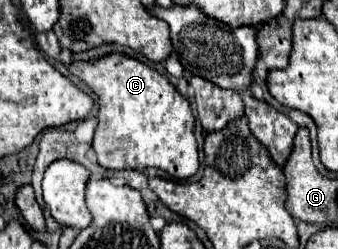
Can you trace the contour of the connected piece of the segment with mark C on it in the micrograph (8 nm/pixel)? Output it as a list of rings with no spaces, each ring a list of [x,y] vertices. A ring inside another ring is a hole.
[[[111,51],[95,61],[73,61],[69,71],[85,81],[99,99],[93,149],[105,169],[157,167],[177,179],[193,177],[199,169],[199,149],[193,135],[195,119],[189,101],[165,75],[125,53]]]

